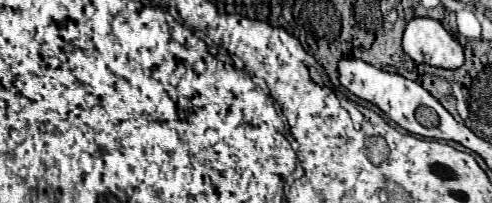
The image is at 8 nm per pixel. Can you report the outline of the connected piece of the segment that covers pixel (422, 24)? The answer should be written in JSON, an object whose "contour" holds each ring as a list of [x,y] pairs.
{"contour":[[[413,18],[403,34],[403,50],[417,64],[425,62],[439,68],[463,66],[461,44],[433,18]]]}

